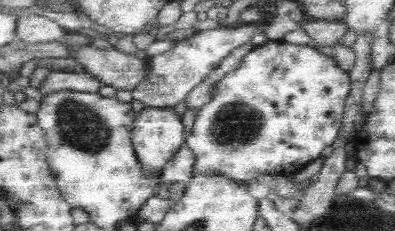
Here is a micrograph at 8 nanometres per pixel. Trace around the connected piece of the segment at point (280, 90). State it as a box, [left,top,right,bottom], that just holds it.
[185,40,350,187]

